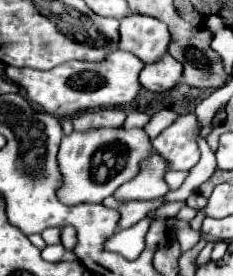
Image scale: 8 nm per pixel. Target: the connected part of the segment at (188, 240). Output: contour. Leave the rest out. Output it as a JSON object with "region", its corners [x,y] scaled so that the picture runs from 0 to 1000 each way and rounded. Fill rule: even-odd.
{"region":[[[747,797],[747,826],[764,833],[764,877],[773,877],[773,906],[807,913],[815,899],[833,899],[858,870],[858,855],[807,826],[807,804],[781,797]]]}

